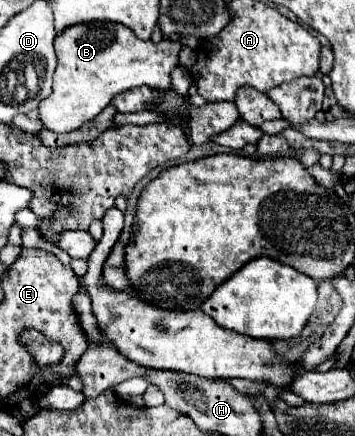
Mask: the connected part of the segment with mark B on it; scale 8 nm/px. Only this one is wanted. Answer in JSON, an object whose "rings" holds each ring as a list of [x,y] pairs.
{"rings":[[[84,23],[68,27],[54,39],[58,65],[52,93],[40,103],[40,121],[52,133],[70,133],[94,119],[114,95],[148,85],[152,89],[170,87],[170,71],[178,65],[180,43],[140,41],[132,29],[120,23]]]}

